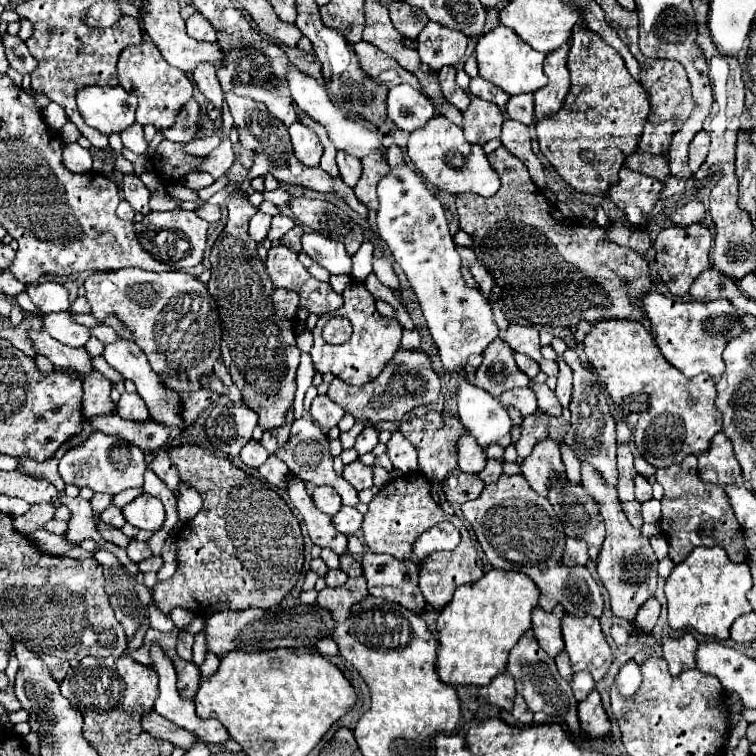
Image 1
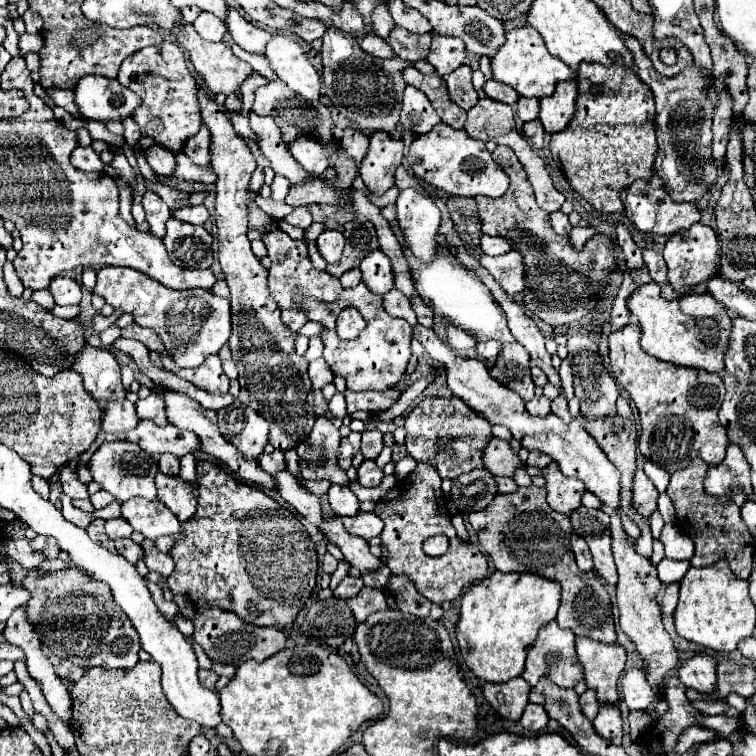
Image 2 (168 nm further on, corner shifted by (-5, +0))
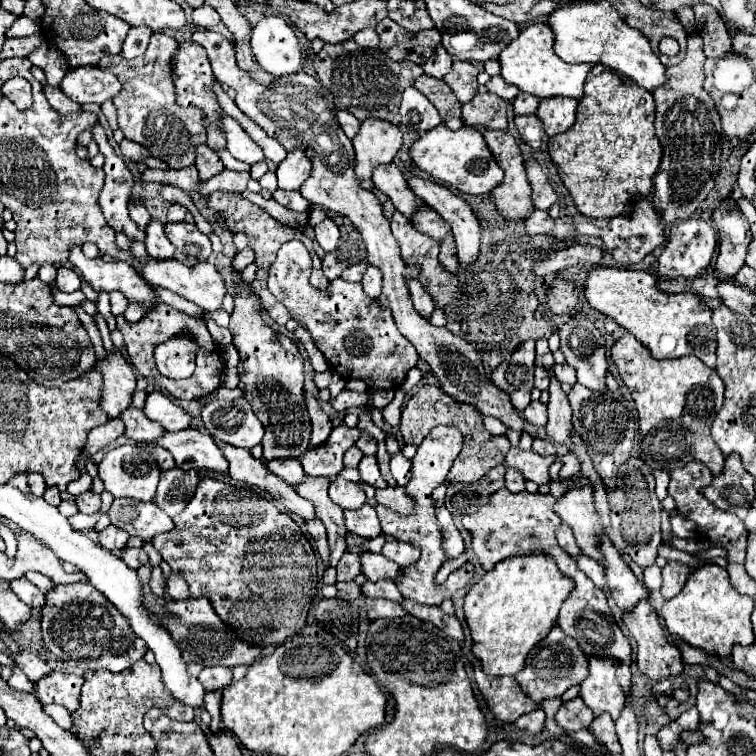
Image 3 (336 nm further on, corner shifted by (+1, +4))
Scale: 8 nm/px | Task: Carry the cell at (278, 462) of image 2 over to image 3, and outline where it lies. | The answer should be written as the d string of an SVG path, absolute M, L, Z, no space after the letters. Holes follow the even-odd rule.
M271 460L267 464L267 468L275 476L283 478L289 486L297 486L297 484L301 484L305 480L305 472L303 472L299 460Z

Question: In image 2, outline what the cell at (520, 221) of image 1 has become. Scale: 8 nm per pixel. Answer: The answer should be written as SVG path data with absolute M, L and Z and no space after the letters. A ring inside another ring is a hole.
M497 146L493 160L511 178L509 190L499 198L491 200L485 196L475 196L477 212L481 220L481 232L487 236L499 236L511 240L511 250L523 256L525 284L523 306L549 326L563 326L581 320L591 312L605 294L609 286L609 276L617 270L615 240L607 234L595 234L585 242L583 250L575 250L567 236L559 236L549 220L549 214L535 202L533 188L519 164L515 152L507 146Z

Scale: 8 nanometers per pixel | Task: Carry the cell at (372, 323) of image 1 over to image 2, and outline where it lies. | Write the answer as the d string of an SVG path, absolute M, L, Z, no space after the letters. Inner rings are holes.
M363 282L351 290L341 292L341 298L335 304L323 304L317 300L297 298L299 306L307 310L309 320L317 320L323 324L321 340L325 344L323 358L333 374L345 378L349 390L383 390L391 384L397 384L405 370L411 356L411 326L403 318L393 318L383 310L383 298L371 292ZM347 306L353 306L361 312L363 320L367 322L365 330L355 340L339 340L335 334L335 320L339 312Z

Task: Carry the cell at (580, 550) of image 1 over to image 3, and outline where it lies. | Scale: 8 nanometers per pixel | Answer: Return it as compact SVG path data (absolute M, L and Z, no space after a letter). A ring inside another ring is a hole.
M559 524L559 528L557 528L557 540L559 540L559 544L561 544L561 548L569 554L569 556L579 556L581 554L581 550L577 548L577 542L575 542L575 536L573 536L573 532L571 532L571 528L567 526L567 524Z

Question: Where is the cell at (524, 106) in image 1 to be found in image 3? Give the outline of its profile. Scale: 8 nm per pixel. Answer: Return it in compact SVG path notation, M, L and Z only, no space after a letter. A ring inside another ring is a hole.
M519 92L519 96L513 100L515 114L535 114L539 108L539 98L533 94Z

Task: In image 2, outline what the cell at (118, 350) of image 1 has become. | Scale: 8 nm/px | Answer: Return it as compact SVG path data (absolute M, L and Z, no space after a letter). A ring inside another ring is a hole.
M153 382L151 388L155 390L155 394L157 394L159 398L163 398L165 410L167 410L167 420L169 420L171 424L175 424L177 428L191 430L191 432L195 432L195 434L199 436L199 448L201 448L201 452L205 452L205 454L217 458L219 462L227 464L227 466L231 468L231 472L237 474L241 480L251 480L251 482L255 482L255 484L263 484L263 486L269 486L269 488L275 486L273 478L271 478L267 472L263 472L263 470L259 468L257 460L249 460L249 458L241 456L241 452L239 452L235 446L231 446L231 444L221 436L221 432L219 432L219 428L217 428L217 422L215 422L215 420L217 420L217 412L205 410L197 400L189 398L189 396L183 394L183 392L171 390L171 388L167 388L167 386L159 384L159 382Z

